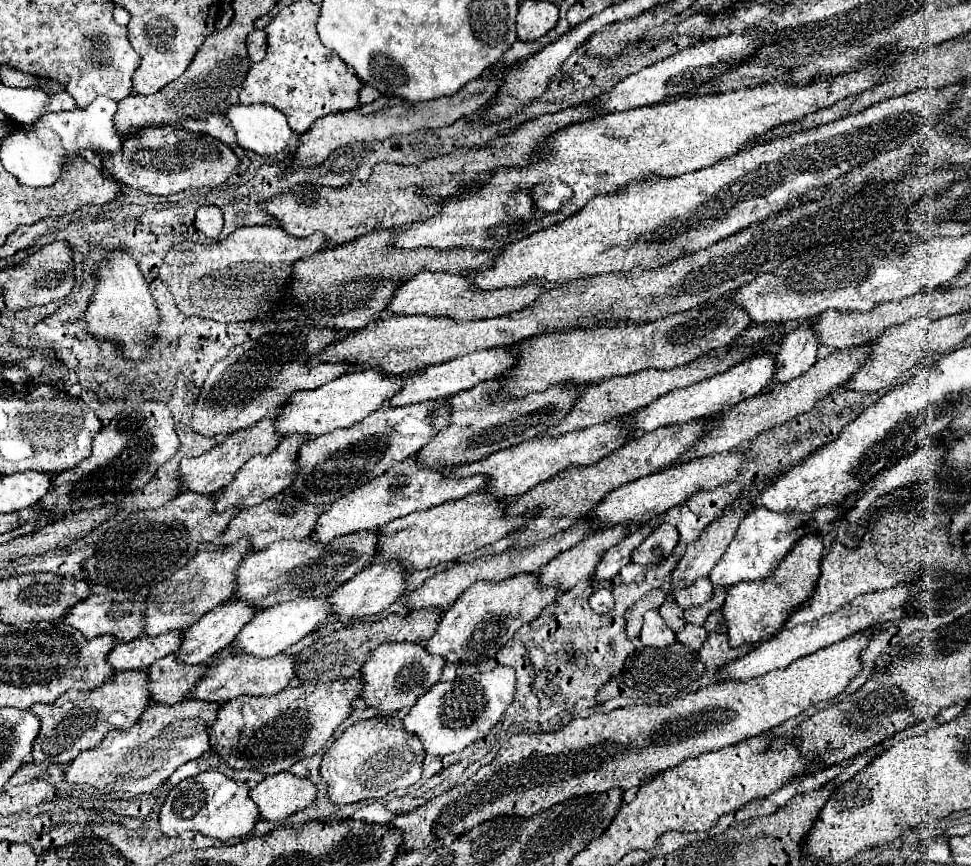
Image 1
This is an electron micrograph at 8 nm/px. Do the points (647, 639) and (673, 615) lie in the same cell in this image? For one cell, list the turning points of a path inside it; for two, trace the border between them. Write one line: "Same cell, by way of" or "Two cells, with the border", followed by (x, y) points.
Two cells, with the border (660, 609), (661, 616), (664, 618), (664, 621), (667, 623), (667, 626), (672, 631), (675, 632)

